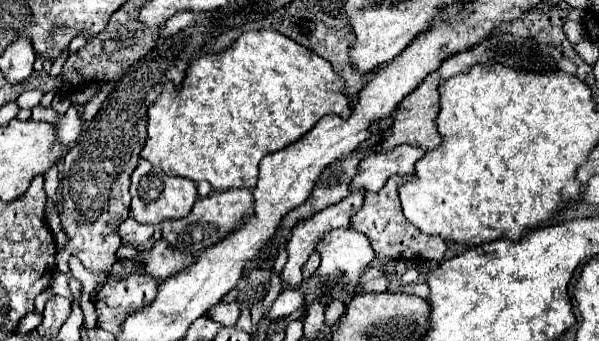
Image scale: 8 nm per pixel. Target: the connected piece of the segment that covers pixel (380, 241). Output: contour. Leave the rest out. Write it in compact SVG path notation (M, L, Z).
M392 176L388 178L388 182L380 192L368 192L364 196L362 210L350 218L350 226L368 236L376 254L370 266L378 270L382 270L384 264L390 260L442 260L446 252L446 242L440 236L418 232L418 228L404 218L400 200L398 200L398 184L402 184L404 180L406 178L402 176Z

